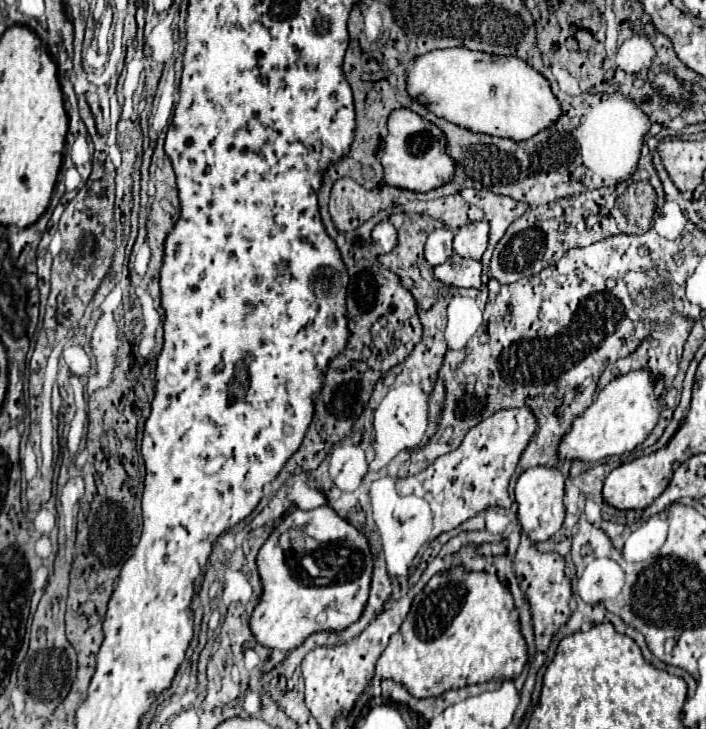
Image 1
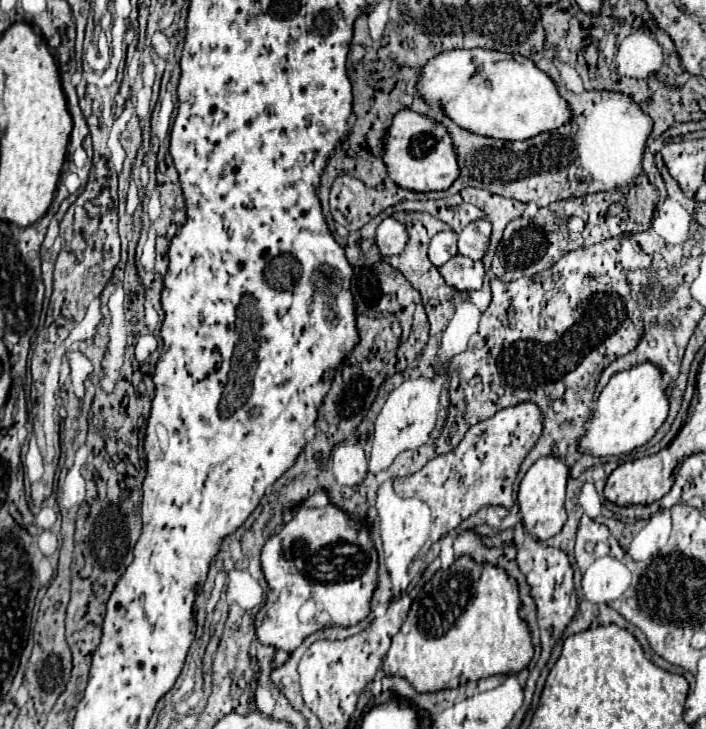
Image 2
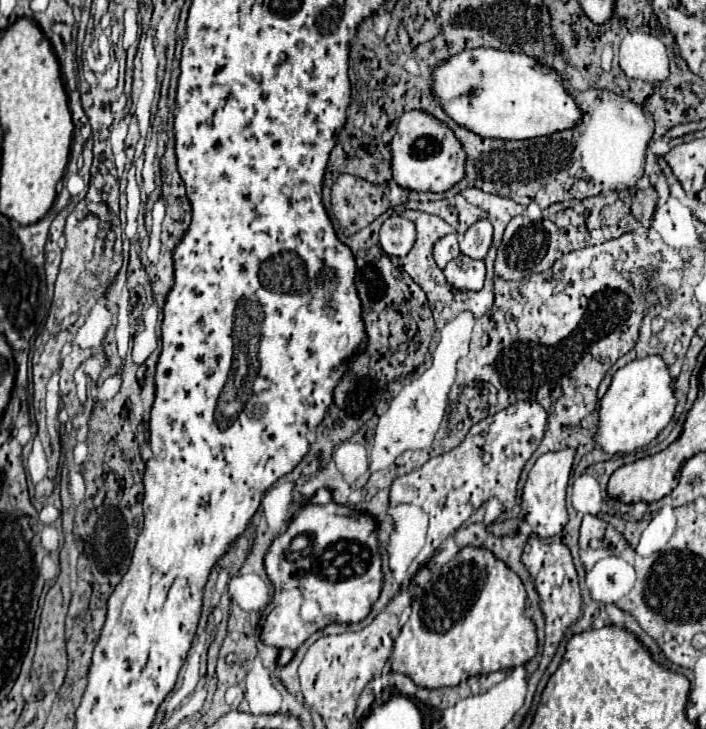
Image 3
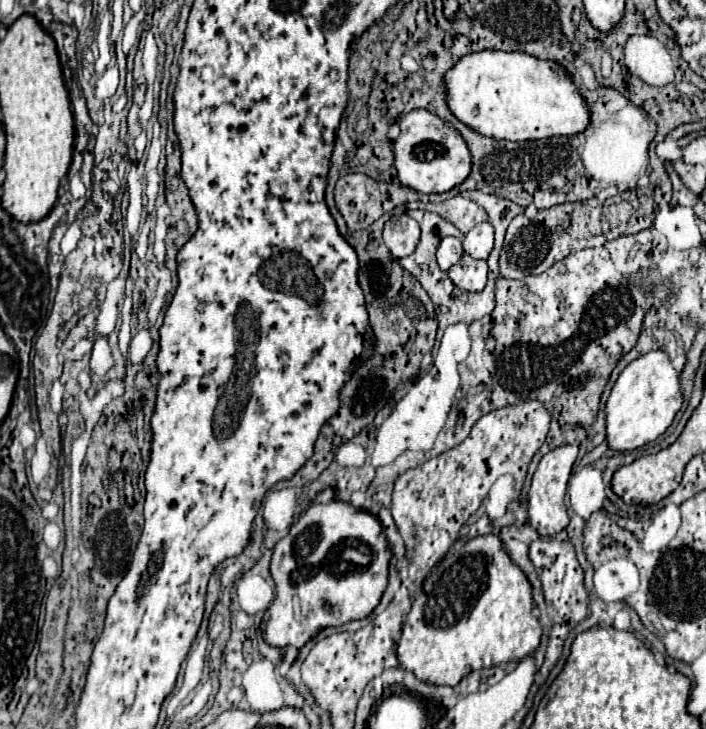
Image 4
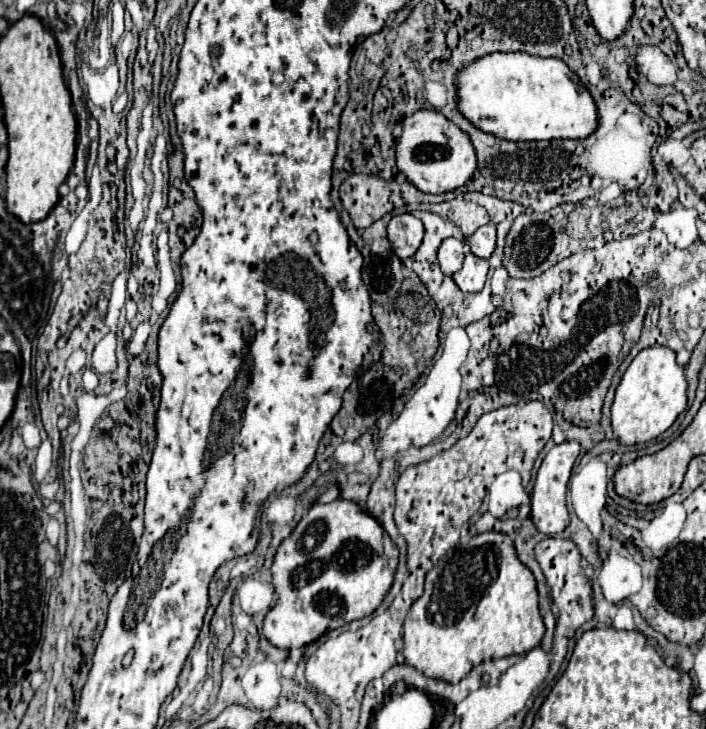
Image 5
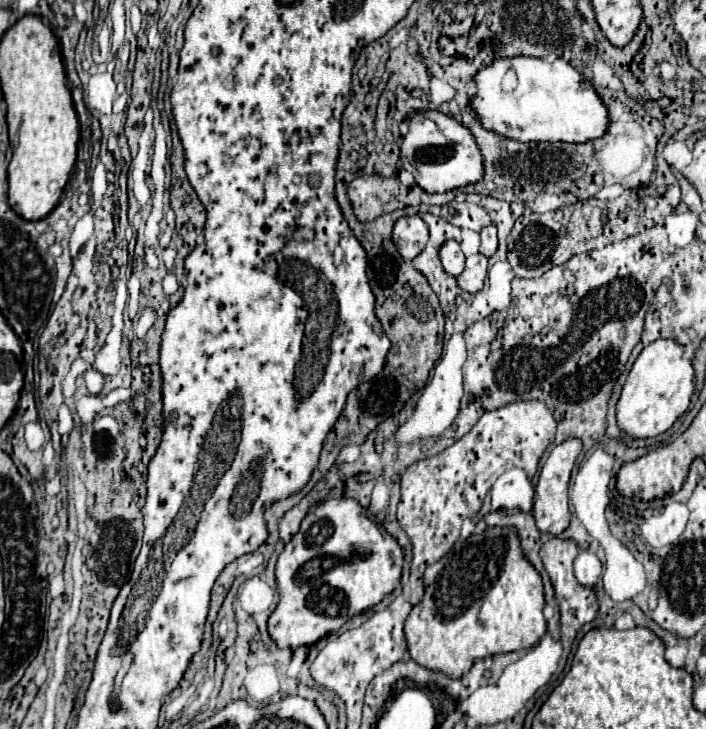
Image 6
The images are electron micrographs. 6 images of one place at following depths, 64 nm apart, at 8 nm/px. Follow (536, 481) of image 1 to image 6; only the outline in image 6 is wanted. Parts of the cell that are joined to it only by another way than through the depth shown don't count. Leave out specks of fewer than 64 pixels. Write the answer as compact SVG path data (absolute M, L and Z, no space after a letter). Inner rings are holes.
M576 438L564 440L562 444L554 446L546 464L540 470L538 484L536 484L536 494L534 494L534 520L540 532L548 532L552 536L562 534L568 524L570 524L570 510L568 510L568 482L570 482L570 472L574 468L574 462L582 450L582 442Z

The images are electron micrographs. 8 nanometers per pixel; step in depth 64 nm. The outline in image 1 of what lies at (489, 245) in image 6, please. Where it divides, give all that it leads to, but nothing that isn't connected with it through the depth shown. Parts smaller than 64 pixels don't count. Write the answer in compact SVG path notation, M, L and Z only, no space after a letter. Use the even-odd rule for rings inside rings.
M486 220L464 224L456 232L454 244L452 244L456 254L460 254L462 258L472 258L472 260L480 260L486 246L488 246L488 222Z

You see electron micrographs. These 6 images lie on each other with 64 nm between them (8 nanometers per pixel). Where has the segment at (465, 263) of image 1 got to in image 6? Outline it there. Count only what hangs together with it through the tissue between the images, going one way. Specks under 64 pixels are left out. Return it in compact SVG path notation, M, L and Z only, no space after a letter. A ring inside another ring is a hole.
M474 254L474 256L466 258L466 268L460 276L456 276L456 280L464 292L476 294L482 290L486 274L488 274L488 258Z

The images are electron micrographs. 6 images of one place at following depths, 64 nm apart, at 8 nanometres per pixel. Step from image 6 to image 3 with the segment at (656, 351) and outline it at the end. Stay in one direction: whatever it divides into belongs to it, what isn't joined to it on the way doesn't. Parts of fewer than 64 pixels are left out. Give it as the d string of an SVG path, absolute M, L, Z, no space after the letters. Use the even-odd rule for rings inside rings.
M660 356L634 360L614 374L610 388L600 400L594 442L606 454L632 452L634 448L650 444L664 430L664 426L672 420L674 408L674 382L664 360L660 360Z

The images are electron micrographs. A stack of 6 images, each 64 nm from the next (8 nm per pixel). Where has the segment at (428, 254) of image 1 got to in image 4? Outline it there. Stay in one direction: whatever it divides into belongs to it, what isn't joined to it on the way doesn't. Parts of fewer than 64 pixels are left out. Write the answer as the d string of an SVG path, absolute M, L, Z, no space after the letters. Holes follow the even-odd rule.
M448 236L448 238L444 238L444 240L440 242L440 246L438 246L438 250L436 250L438 266L440 266L444 272L448 272L448 268L450 268L452 264L456 264L456 260L460 260L462 254L464 254L462 242L460 242L458 238L454 238L454 236Z

